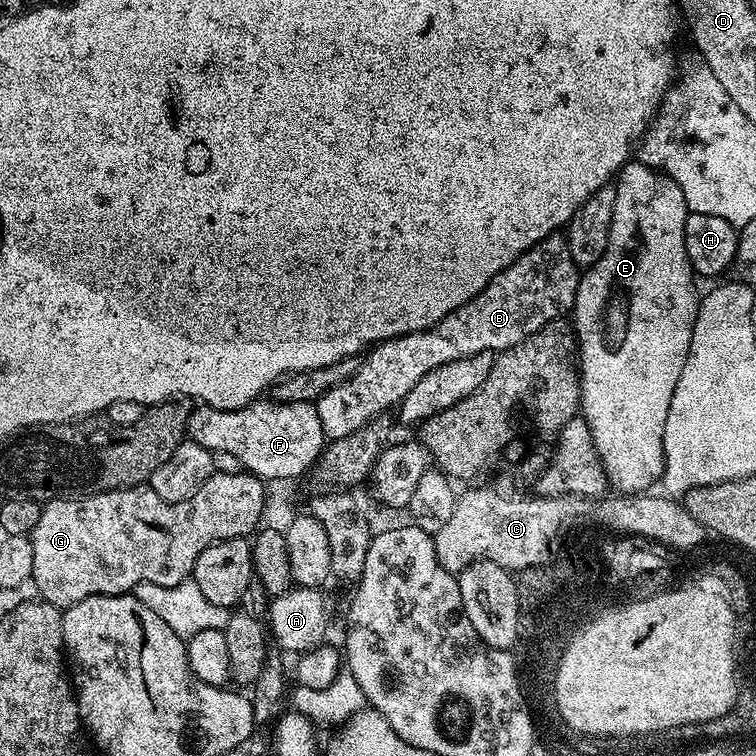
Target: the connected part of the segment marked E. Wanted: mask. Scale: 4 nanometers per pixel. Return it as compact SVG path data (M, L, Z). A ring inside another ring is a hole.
M629 162L620 169L615 181L616 205L614 206L614 222L610 222L610 242L606 246L606 254L598 258L598 262L587 269L580 277L580 285L576 291L574 305L574 327L578 345L578 367L580 370L580 410L594 438L596 453L604 472L608 475L609 485L624 494L640 494L643 488L659 481L664 475L664 431L666 430L666 414L670 410L670 398L674 398L674 386L678 386L678 378L682 378L682 366L686 366L686 358L690 350L690 338L694 334L696 311L700 305L695 284L697 277L692 271L692 263L686 254L686 218L688 207L682 190L667 174L639 162Z

